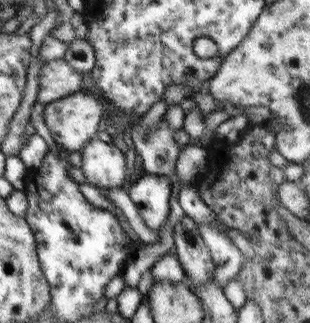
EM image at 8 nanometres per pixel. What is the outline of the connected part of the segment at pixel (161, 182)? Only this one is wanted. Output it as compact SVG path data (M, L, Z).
M148 174L137 179L129 188L129 196L139 210L143 222L155 234L170 214L172 181L169 175Z

